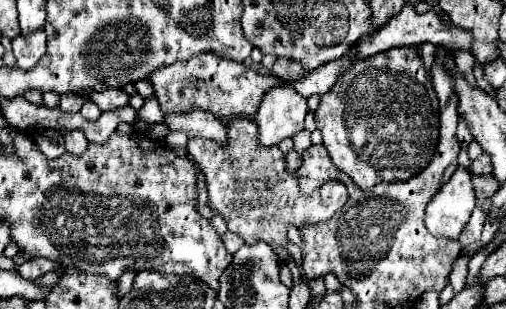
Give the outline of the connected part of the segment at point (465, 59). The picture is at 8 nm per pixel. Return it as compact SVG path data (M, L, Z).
M454 49L454 57L456 57L456 65L458 65L458 71L462 75L466 75L466 81L470 81L474 87L478 85L474 75L472 75L472 65L474 65L474 57L468 49Z

